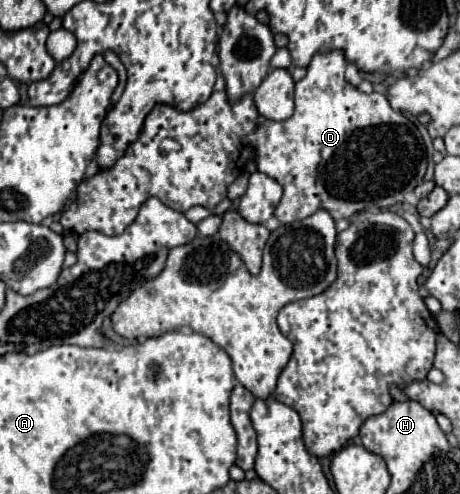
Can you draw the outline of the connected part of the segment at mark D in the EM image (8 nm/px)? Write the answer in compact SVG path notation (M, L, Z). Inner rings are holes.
M341 50L313 56L303 80L295 84L295 112L281 122L257 124L257 108L253 94L245 94L241 100L231 102L225 90L214 91L211 98L193 110L177 110L169 104L157 104L145 118L143 132L129 144L125 154L111 166L77 186L75 202L61 214L63 232L85 234L89 230L103 232L107 236L121 234L137 216L137 208L151 196L157 196L173 210L187 212L191 206L205 206L213 210L225 196L231 178L237 177L245 162L255 160L259 172L269 174L283 186L283 198L275 208L275 216L283 222L303 220L317 210L325 208L335 220L351 218L355 212L371 208L389 208L403 202L405 194L413 190L425 176L425 144L417 126L401 112L393 110L387 96L373 92L363 94L357 86L345 80L347 60ZM165 138L173 138L181 144L179 152L159 156L159 146Z

